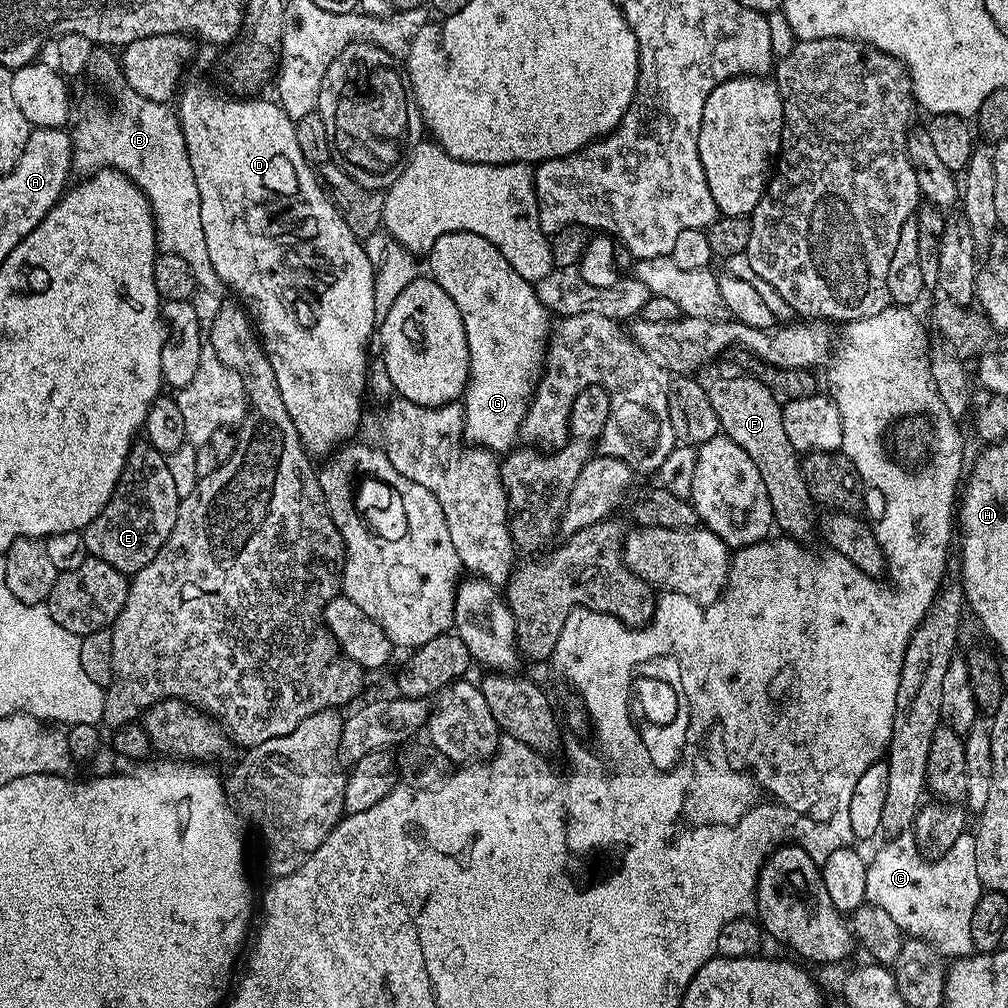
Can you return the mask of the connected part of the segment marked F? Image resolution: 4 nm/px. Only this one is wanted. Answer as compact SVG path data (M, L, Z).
M712 366L705 367L699 373L698 379L701 386L706 390L710 398L710 406L714 406L714 414L718 414L720 431L723 435L730 437L758 466L758 474L762 474L762 482L766 482L766 494L770 494L770 506L772 507L772 519L777 529L781 528L781 533L787 534L792 538L804 538L808 531L813 531L814 525L818 520L818 512L814 507L803 478L801 468L801 457L790 446L790 438L786 438L786 426L782 426L782 414L784 409L779 400L772 397L772 392L760 381L757 375L743 374L744 376L719 376L712 369Z

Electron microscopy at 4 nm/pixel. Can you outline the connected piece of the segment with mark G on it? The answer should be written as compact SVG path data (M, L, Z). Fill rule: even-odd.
M447 232L446 234L442 234L434 242L434 246L427 249L427 256L428 268L432 271L429 272L431 279L436 280L438 286L442 286L442 290L446 290L446 294L450 294L450 298L454 298L454 306L458 306L458 314L462 314L462 326L466 330L466 346L468 347L470 366L468 367L468 386L465 388L462 397L462 407L464 409L463 439L469 445L486 448L489 452L497 454L507 453L517 443L520 424L524 420L524 415L532 399L532 393L535 392L537 384L540 383L540 378L544 370L546 349L550 339L550 323L548 324L550 313L548 309L544 308L538 298L533 281L522 278L522 274L518 274L518 270L514 270L510 266L510 262L506 262L506 258L500 251L490 241L478 234L470 234L469 232Z

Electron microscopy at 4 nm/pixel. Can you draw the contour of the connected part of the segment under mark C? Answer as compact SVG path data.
M911 831L895 833L888 840L867 863L865 899L885 910L905 935L933 944L942 956L973 955L970 918L982 894L975 835L960 836L950 850L932 859L921 854Z

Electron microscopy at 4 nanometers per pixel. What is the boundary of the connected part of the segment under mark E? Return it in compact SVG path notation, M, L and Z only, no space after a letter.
M133 443L114 494L98 518L94 518L82 529L88 555L112 564L114 570L125 574L142 570L142 566L156 557L166 538L170 538L178 518L181 499L178 490L174 490L174 477L170 474L167 455L159 452L153 444Z

